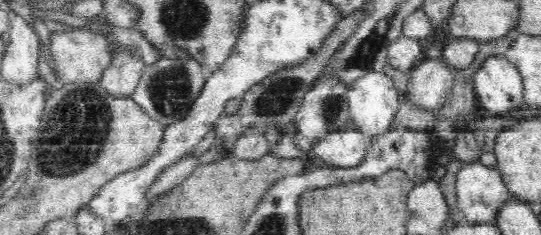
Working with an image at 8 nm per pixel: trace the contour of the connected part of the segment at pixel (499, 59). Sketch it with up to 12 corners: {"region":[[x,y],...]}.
{"region":[[504,54],[479,60],[473,84],[484,109],[524,106],[520,71]]}

